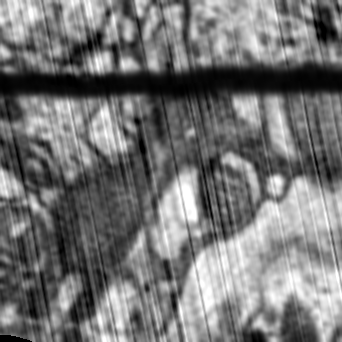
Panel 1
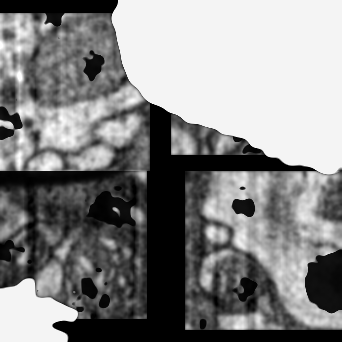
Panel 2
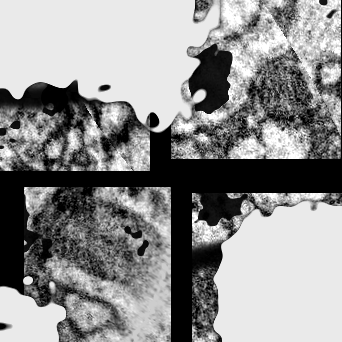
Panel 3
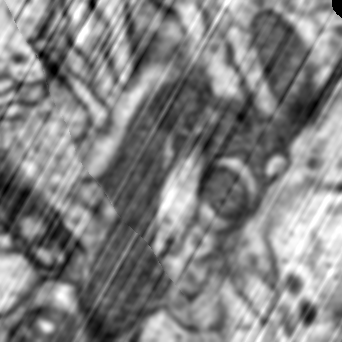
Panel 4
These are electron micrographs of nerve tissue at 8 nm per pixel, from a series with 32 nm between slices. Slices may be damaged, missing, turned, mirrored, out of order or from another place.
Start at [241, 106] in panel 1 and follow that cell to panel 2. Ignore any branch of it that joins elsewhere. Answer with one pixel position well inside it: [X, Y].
[121, 132]

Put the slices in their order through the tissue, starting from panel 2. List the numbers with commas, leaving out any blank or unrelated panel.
2, 1, 3, 4

